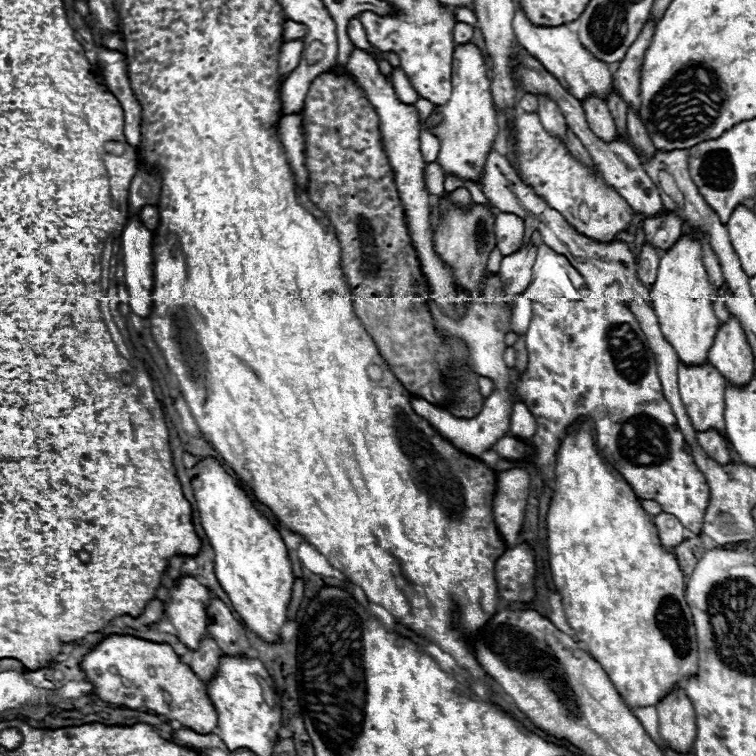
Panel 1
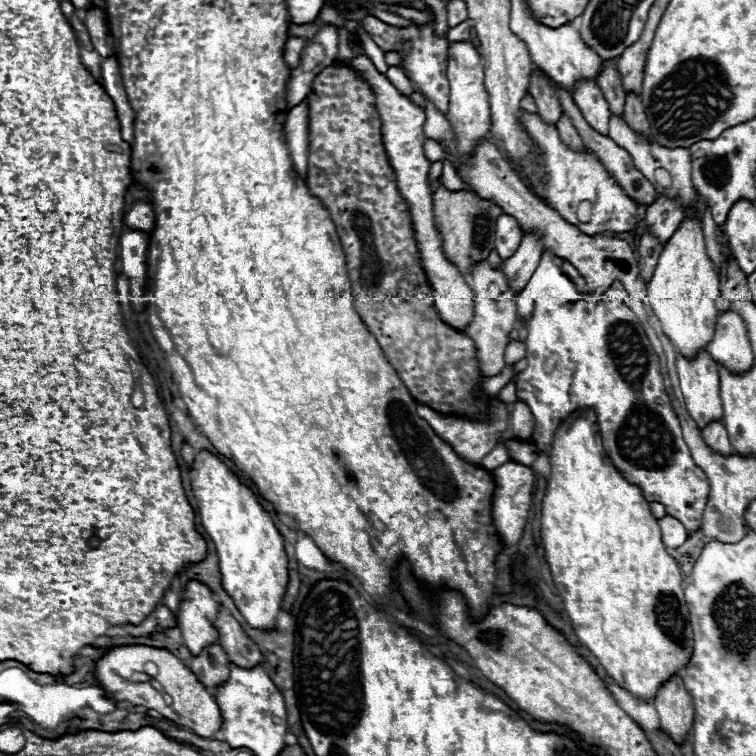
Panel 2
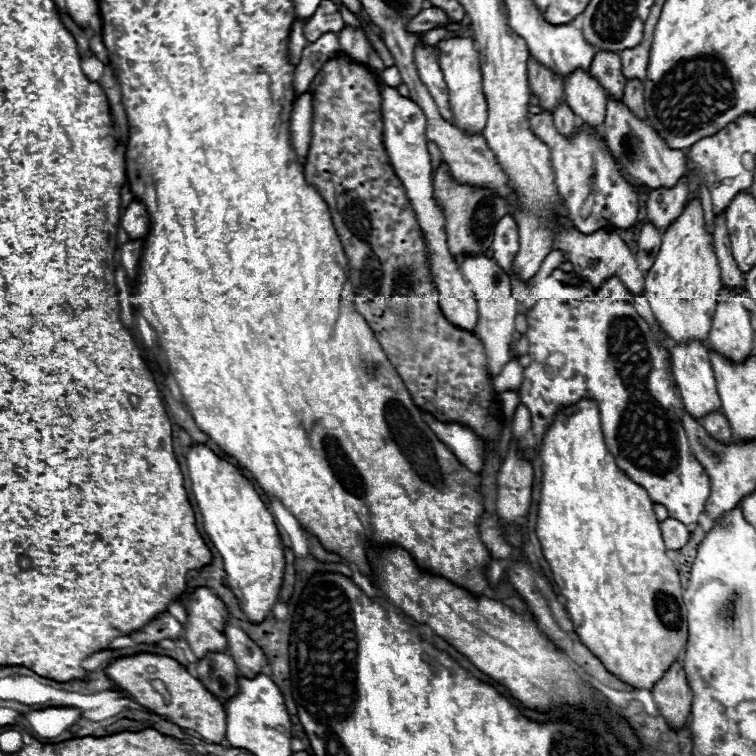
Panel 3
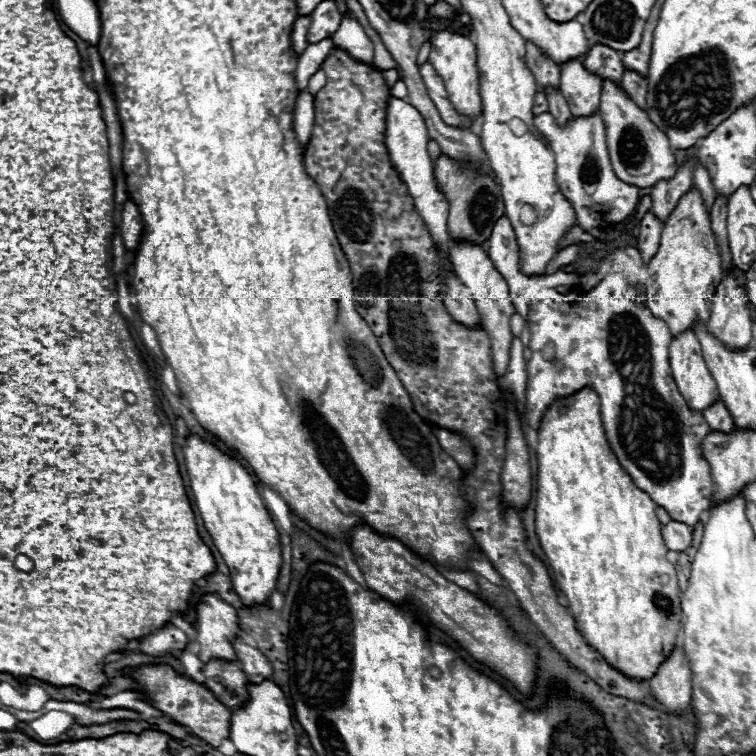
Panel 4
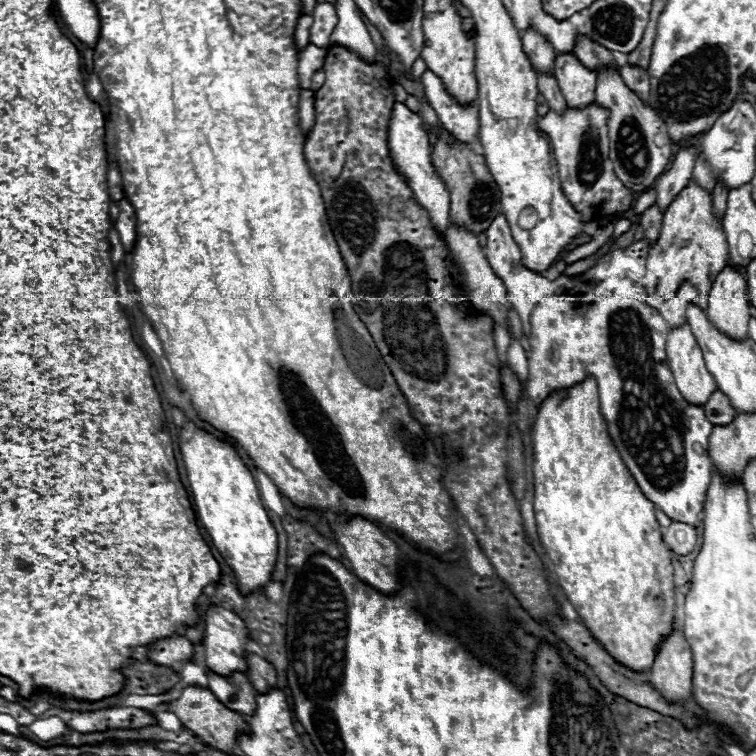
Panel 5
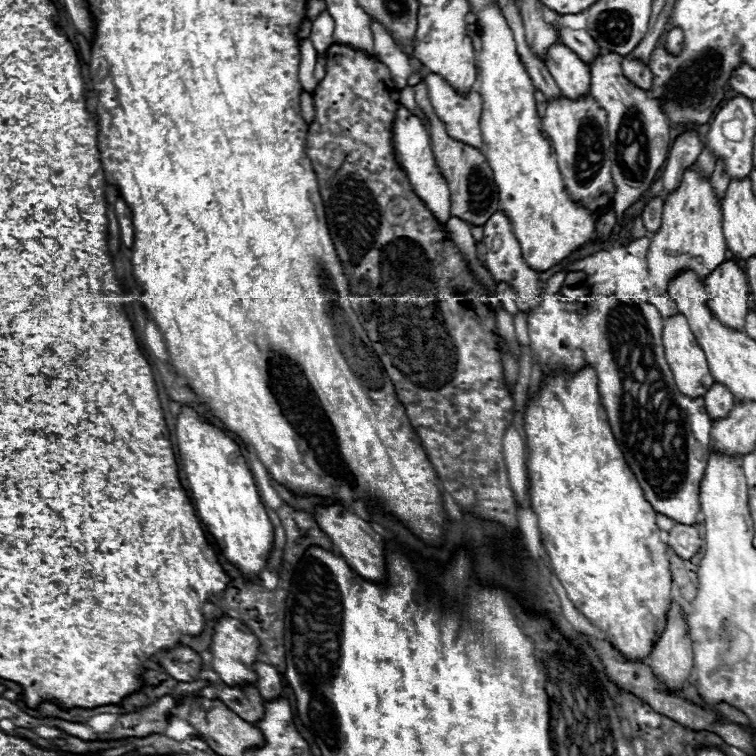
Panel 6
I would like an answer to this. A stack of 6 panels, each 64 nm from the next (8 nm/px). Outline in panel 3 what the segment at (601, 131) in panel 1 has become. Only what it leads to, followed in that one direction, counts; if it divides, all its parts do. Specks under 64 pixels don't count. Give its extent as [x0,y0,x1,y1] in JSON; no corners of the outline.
[564,70,606,128]

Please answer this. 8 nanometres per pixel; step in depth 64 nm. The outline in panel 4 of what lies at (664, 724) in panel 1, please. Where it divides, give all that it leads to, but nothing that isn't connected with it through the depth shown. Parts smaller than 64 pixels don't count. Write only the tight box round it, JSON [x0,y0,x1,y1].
[650,646,692,714]

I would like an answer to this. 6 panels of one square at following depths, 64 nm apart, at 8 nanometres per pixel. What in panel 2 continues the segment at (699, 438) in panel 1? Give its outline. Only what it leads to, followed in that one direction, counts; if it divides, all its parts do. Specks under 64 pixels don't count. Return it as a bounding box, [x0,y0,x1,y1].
[702,422,732,454]

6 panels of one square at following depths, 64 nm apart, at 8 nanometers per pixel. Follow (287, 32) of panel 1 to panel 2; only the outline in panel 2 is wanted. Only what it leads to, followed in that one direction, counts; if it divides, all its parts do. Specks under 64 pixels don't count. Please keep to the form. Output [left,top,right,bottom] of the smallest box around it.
[288,24,316,38]

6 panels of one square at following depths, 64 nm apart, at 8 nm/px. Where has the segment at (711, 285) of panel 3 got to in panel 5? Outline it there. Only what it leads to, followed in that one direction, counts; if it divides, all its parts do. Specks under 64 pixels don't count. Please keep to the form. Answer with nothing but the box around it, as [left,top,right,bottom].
[646,180,728,328]

